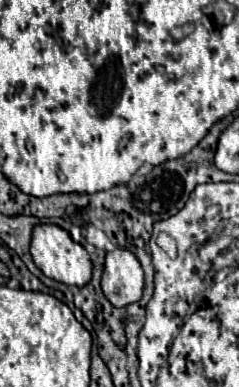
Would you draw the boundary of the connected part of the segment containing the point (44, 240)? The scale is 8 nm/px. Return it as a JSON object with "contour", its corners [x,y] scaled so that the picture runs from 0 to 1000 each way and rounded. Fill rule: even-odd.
{"contour":[[[167,576],[142,587],[134,597],[134,623],[126,623],[126,659],[151,680],[151,690],[209,721],[234,721],[251,731],[276,731],[276,736],[318,736],[318,742],[351,742],[377,716],[385,716],[385,674],[377,674],[377,659],[368,649],[301,623],[293,602],[243,581],[218,581],[218,576]]]}

